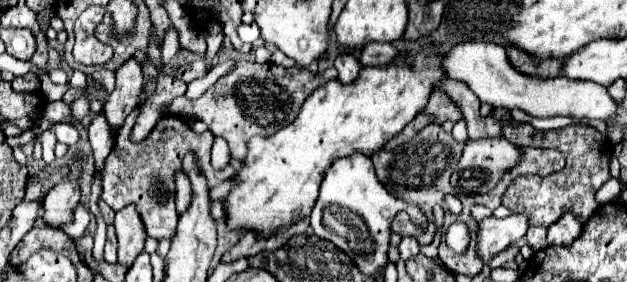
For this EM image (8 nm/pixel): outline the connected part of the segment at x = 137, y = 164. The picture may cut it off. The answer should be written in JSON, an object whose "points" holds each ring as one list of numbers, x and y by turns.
{"points":[[139,110,131,112,131,116,125,120,119,136,117,136,117,144,113,148,113,152,107,156,101,172,95,170,95,174,99,174,101,178,101,198,113,208,113,210,121,210,127,204,137,204,137,210,143,218,145,230,151,238,173,238,173,232,177,230,177,222,179,215,175,210,175,174,177,170,181,170,181,158,193,150,197,152,199,158,199,168,205,174,207,185,213,188,225,180,235,176,235,170,231,166,216,170,211,165,211,146,213,146,213,132,203,132,203,134,195,134,187,122,183,122,183,118,179,116,163,116,157,126,153,128,153,132,141,142,141,144,133,144,129,140,129,132,135,124]]}

